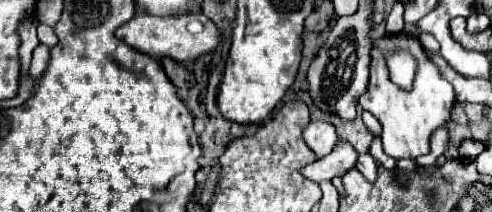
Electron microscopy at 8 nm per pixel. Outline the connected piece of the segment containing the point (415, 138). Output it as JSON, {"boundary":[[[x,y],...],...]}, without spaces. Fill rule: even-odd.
{"boundary":[[[384,35],[374,41],[372,47],[372,63],[370,63],[370,83],[368,91],[360,97],[360,105],[370,111],[378,121],[382,123],[382,145],[386,155],[392,159],[410,159],[416,161],[418,157],[430,153],[430,137],[438,127],[444,127],[452,117],[452,107],[456,103],[454,87],[442,79],[438,67],[426,57],[422,45],[414,37],[406,35]],[[386,51],[408,51],[414,55],[418,67],[414,85],[410,91],[402,91],[396,87],[388,77],[388,65],[386,65]]]}

